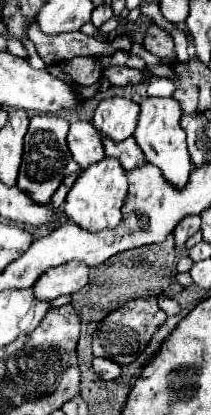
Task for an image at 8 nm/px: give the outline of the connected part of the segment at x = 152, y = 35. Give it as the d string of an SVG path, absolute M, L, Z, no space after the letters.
M151 25L147 29L145 35L145 49L153 55L157 55L159 59L175 59L175 45L173 45L173 37L169 37L163 29L159 29L157 25Z

